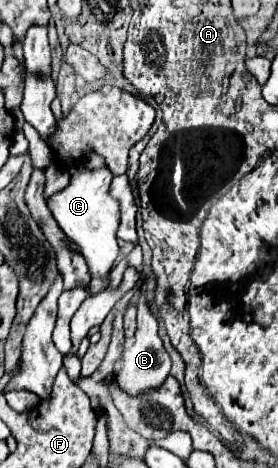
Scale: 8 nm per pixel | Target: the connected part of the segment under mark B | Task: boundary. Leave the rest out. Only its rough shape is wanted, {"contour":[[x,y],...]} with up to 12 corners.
{"contour":[[137,302],[137,332],[115,380],[129,394],[157,388],[171,360],[159,320]]}

